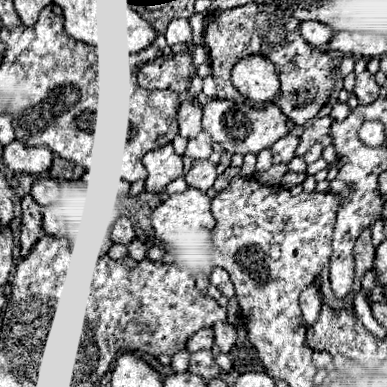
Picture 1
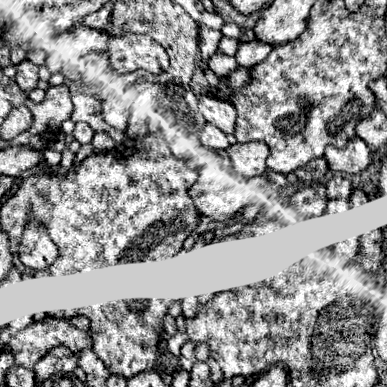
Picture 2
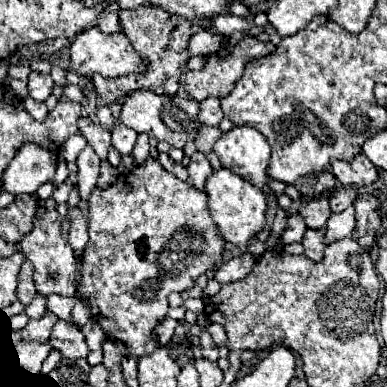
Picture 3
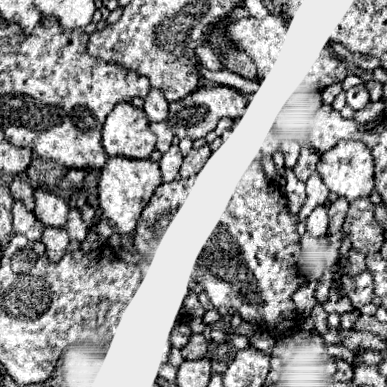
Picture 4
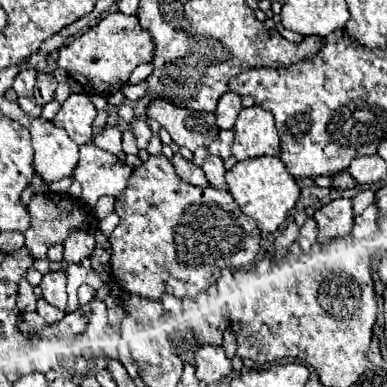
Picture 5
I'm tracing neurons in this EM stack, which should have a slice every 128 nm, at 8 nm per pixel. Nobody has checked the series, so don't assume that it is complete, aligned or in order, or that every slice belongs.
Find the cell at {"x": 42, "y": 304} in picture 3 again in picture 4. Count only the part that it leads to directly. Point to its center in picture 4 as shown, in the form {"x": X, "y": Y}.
{"x": 343, "y": 306}

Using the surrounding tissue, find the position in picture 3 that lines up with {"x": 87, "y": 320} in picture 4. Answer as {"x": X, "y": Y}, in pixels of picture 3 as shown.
{"x": 279, "y": 330}

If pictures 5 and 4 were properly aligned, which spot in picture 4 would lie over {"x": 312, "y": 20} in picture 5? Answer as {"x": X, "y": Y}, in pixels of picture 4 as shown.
{"x": 67, "y": 16}

